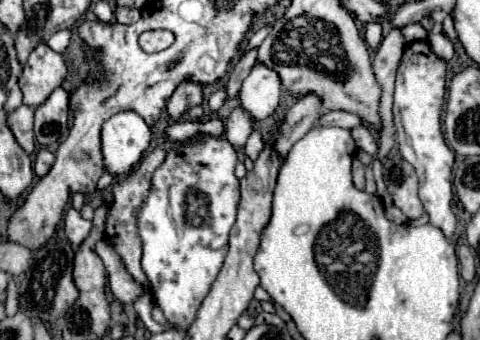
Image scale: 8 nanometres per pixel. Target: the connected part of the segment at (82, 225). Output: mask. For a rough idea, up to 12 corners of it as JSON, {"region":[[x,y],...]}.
{"region":[[74,207],[64,213],[64,233],[80,245],[92,223],[82,219]]}

